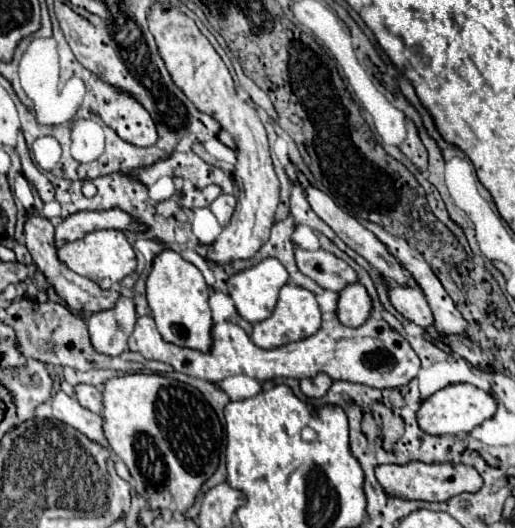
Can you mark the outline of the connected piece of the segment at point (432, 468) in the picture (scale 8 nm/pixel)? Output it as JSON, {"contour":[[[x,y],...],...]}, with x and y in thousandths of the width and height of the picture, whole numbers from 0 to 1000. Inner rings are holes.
{"contour":[[[794,873],[786,881],[751,877],[728,884],[728,903],[744,930],[755,941],[775,945],[810,945],[810,949],[868,949],[895,934],[926,934],[938,919],[934,900],[915,881],[899,877],[817,877],[817,873]]]}

